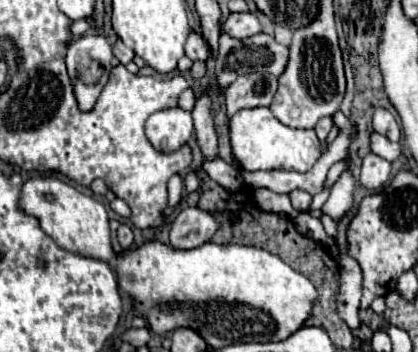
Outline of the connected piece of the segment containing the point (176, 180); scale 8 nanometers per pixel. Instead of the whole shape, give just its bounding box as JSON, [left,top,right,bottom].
[168,174,183,207]

